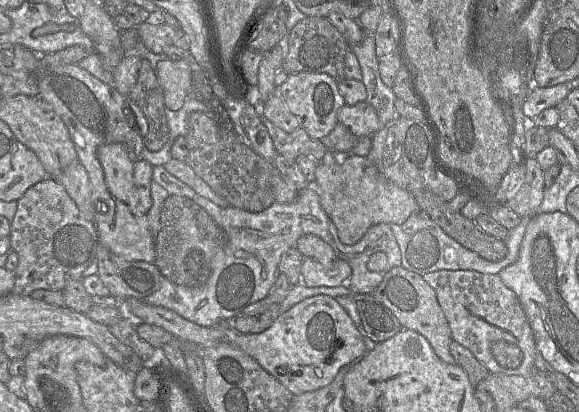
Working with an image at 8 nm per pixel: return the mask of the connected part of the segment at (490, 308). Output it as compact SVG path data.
M438 270L422 276L435 290L452 332L452 339L466 347L489 373L526 376L535 370L536 342L517 295L504 285L499 274L474 270Z

